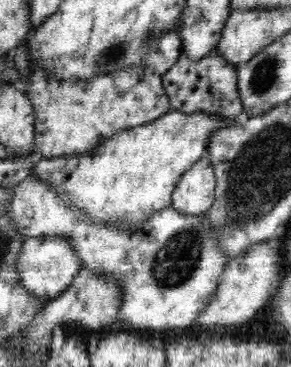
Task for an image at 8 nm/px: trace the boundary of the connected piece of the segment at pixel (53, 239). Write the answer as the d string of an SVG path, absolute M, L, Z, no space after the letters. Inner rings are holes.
M64 235L27 238L23 244L23 253L18 258L18 270L25 289L35 297L47 301L65 292L82 267L77 250Z

